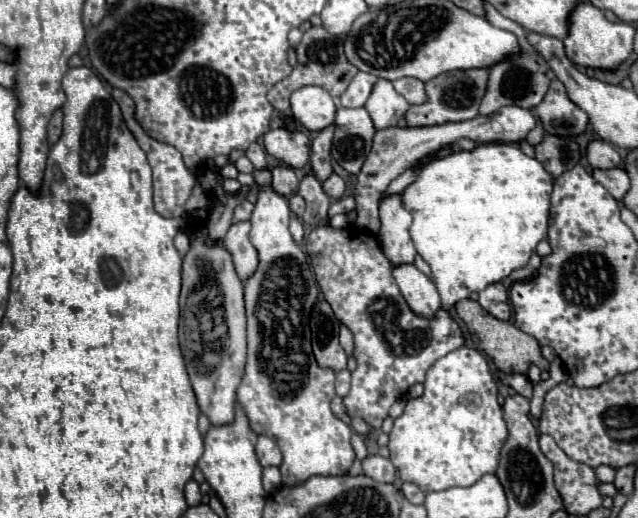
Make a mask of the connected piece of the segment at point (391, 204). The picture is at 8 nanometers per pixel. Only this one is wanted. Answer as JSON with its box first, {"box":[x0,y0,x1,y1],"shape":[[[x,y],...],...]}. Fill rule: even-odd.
{"box":[378,196,416,264],"shape":[[[390,196],[380,202],[380,220],[382,228],[378,232],[378,242],[390,264],[412,264],[416,258],[416,248],[408,234],[412,214],[402,206],[400,196]]]}

